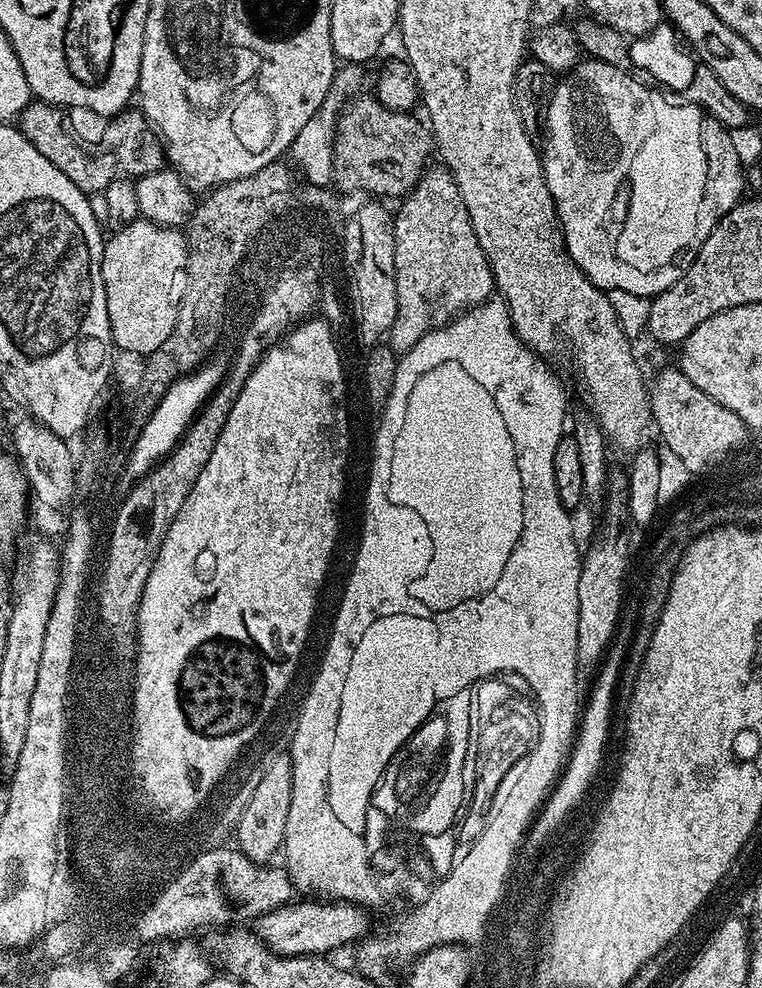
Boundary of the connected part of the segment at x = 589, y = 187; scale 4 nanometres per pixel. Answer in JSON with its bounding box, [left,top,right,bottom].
[542,58,744,298]

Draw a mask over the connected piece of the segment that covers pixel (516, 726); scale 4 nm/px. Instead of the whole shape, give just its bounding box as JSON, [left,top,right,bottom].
[462,698,542,840]

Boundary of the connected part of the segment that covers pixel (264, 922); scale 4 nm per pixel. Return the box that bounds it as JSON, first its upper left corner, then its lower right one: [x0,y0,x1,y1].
[254,901,371,956]

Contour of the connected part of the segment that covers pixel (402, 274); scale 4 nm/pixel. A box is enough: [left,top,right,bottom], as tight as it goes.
[394,166,494,348]

